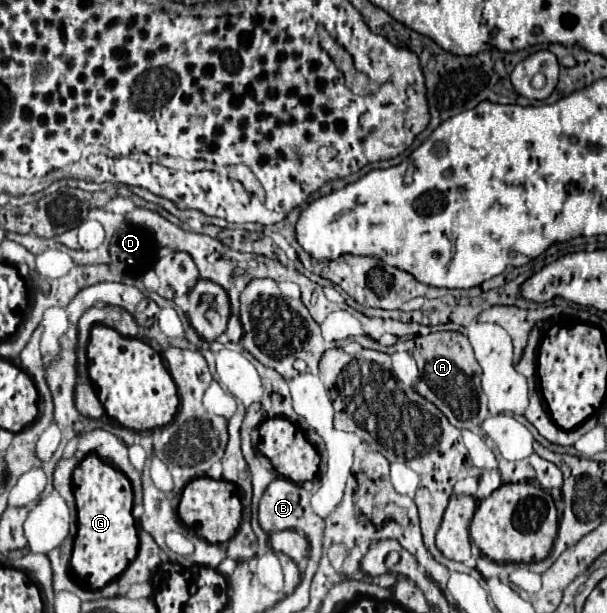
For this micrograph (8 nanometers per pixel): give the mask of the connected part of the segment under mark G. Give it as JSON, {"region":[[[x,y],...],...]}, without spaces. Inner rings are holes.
{"region":[[[90,453],[76,467],[72,489],[78,505],[78,535],[70,563],[74,573],[86,581],[90,589],[100,589],[118,579],[138,553],[138,531],[132,517],[132,485],[122,471],[104,463],[96,453]]]}

